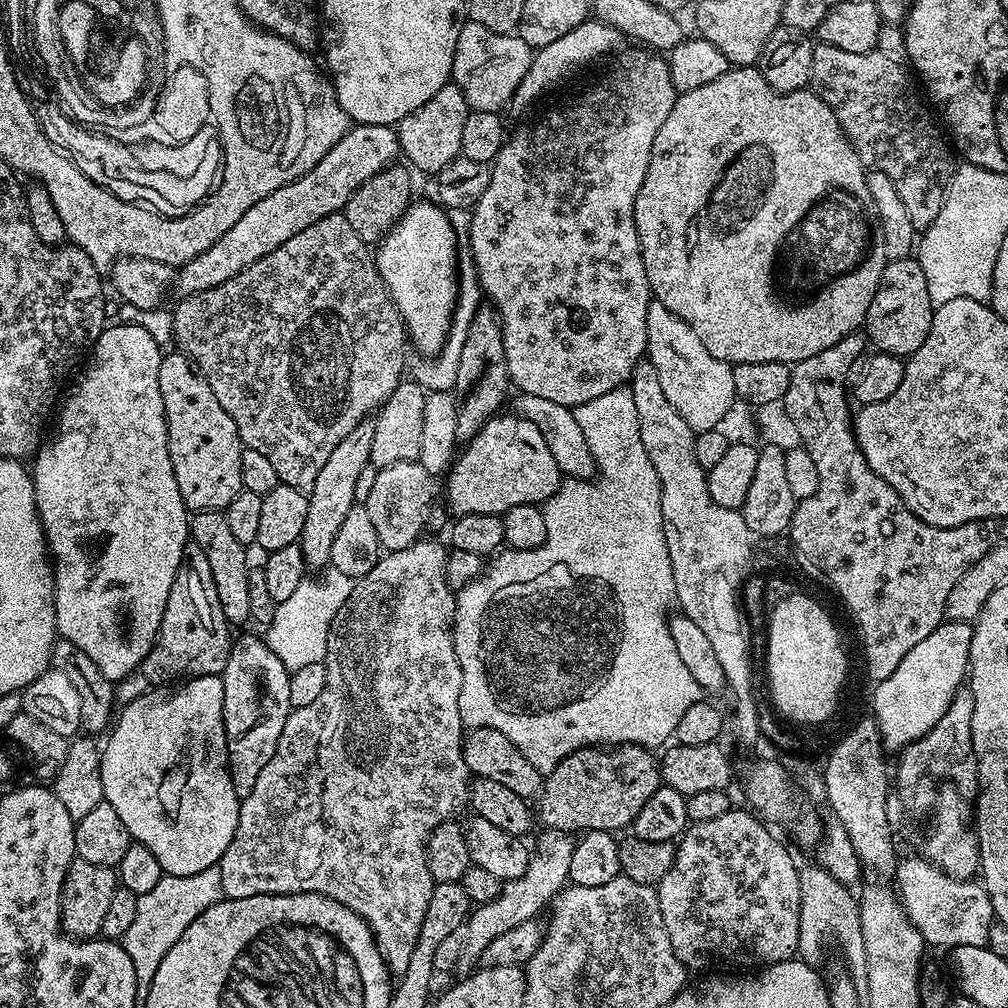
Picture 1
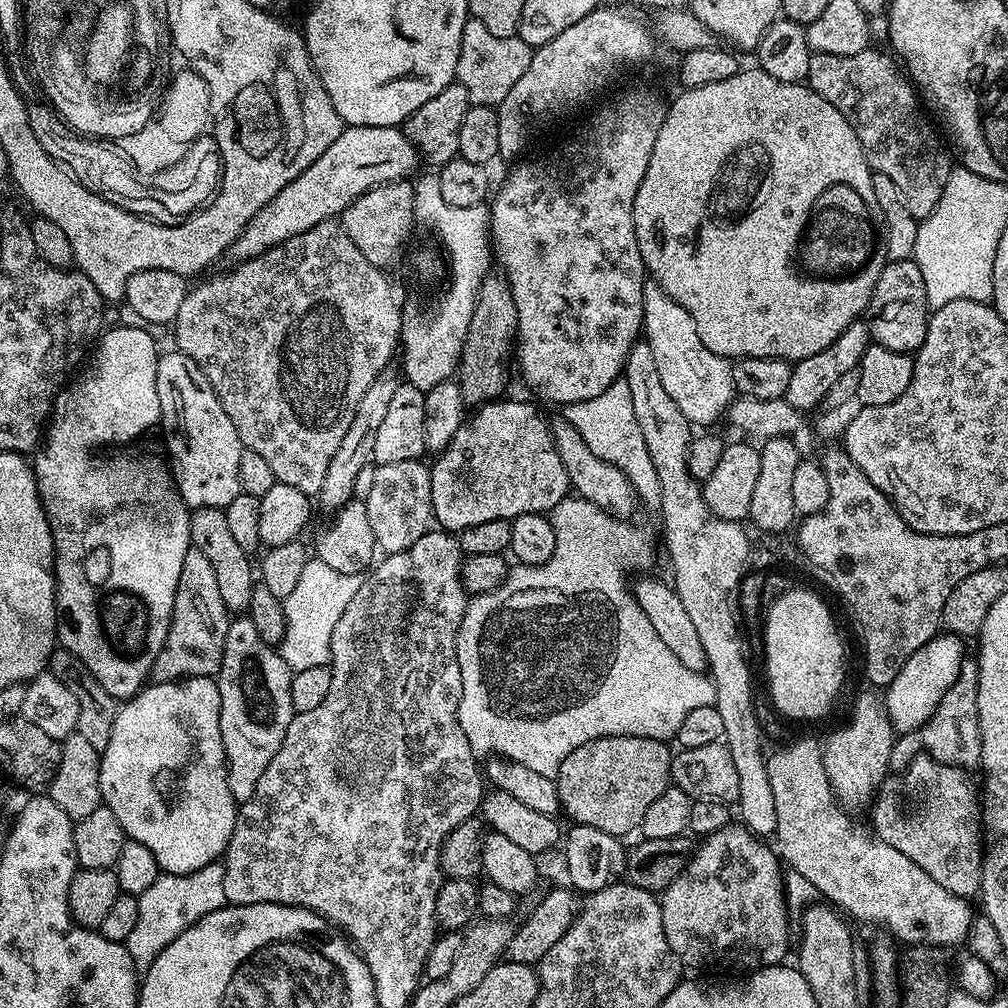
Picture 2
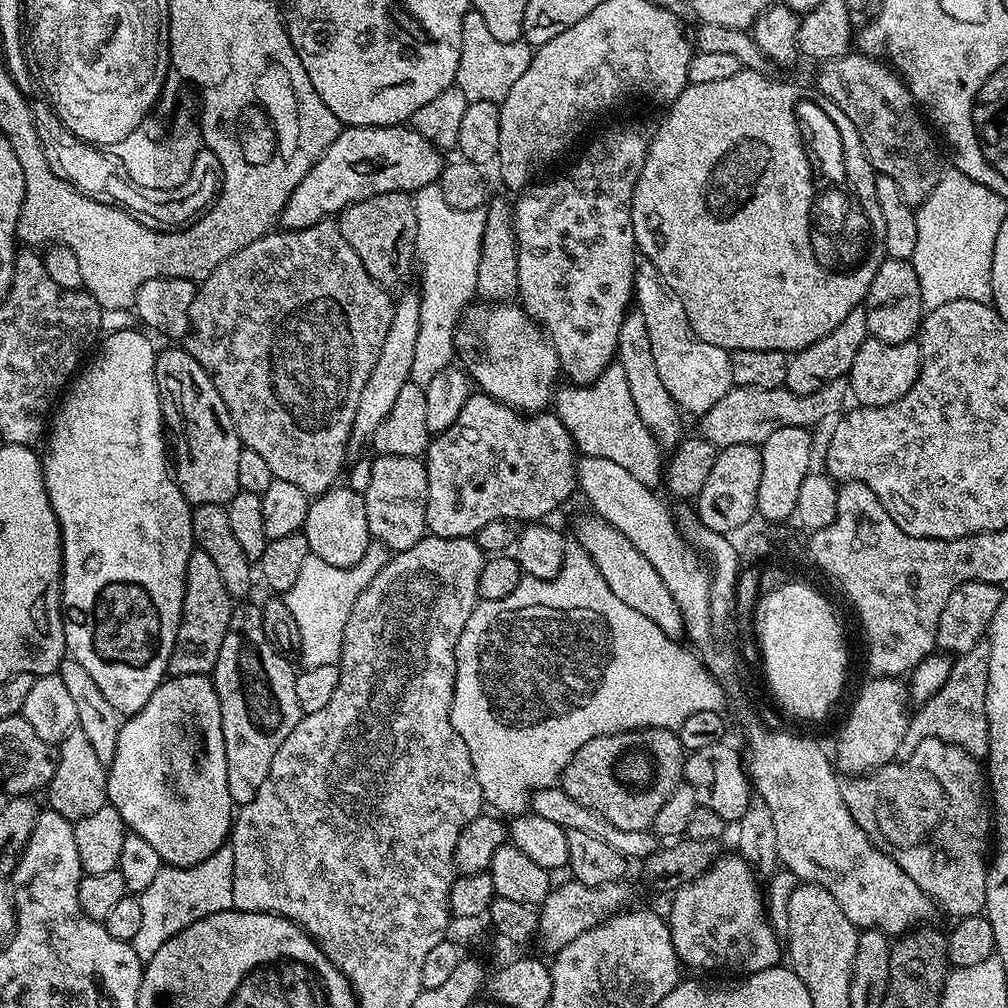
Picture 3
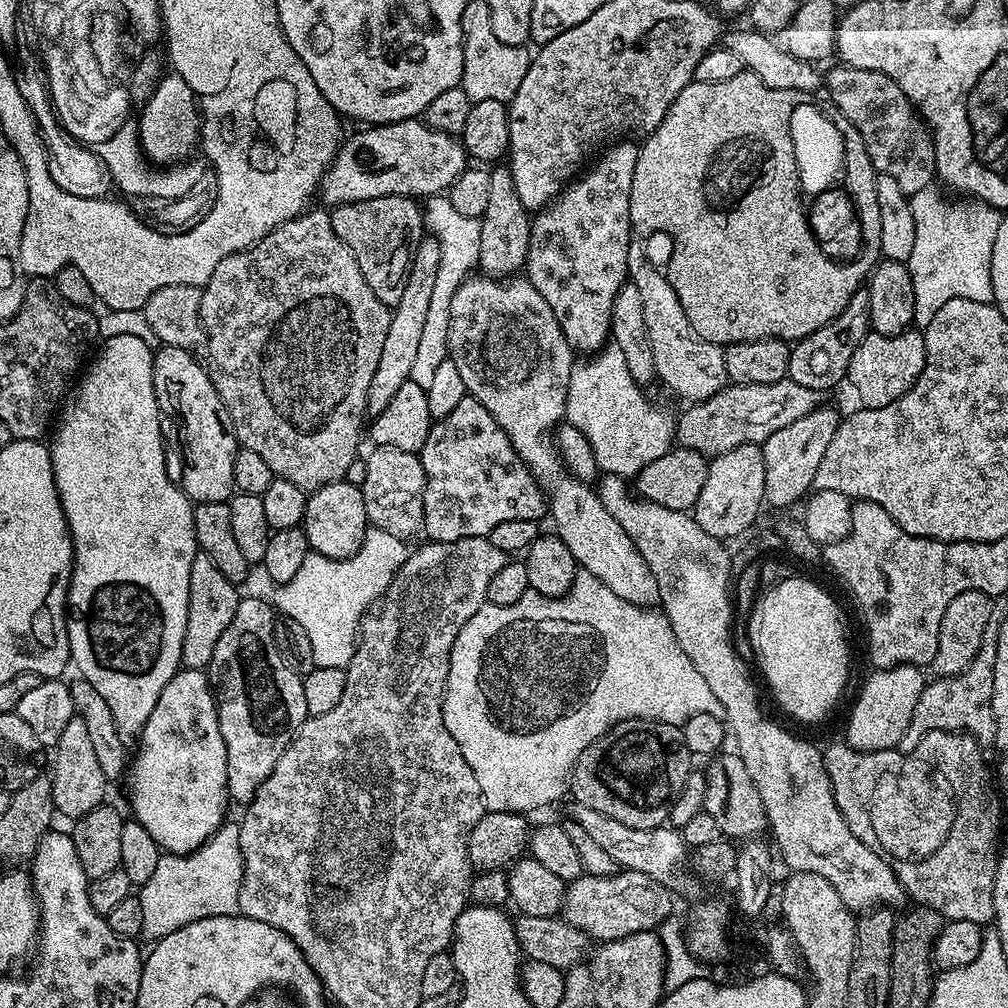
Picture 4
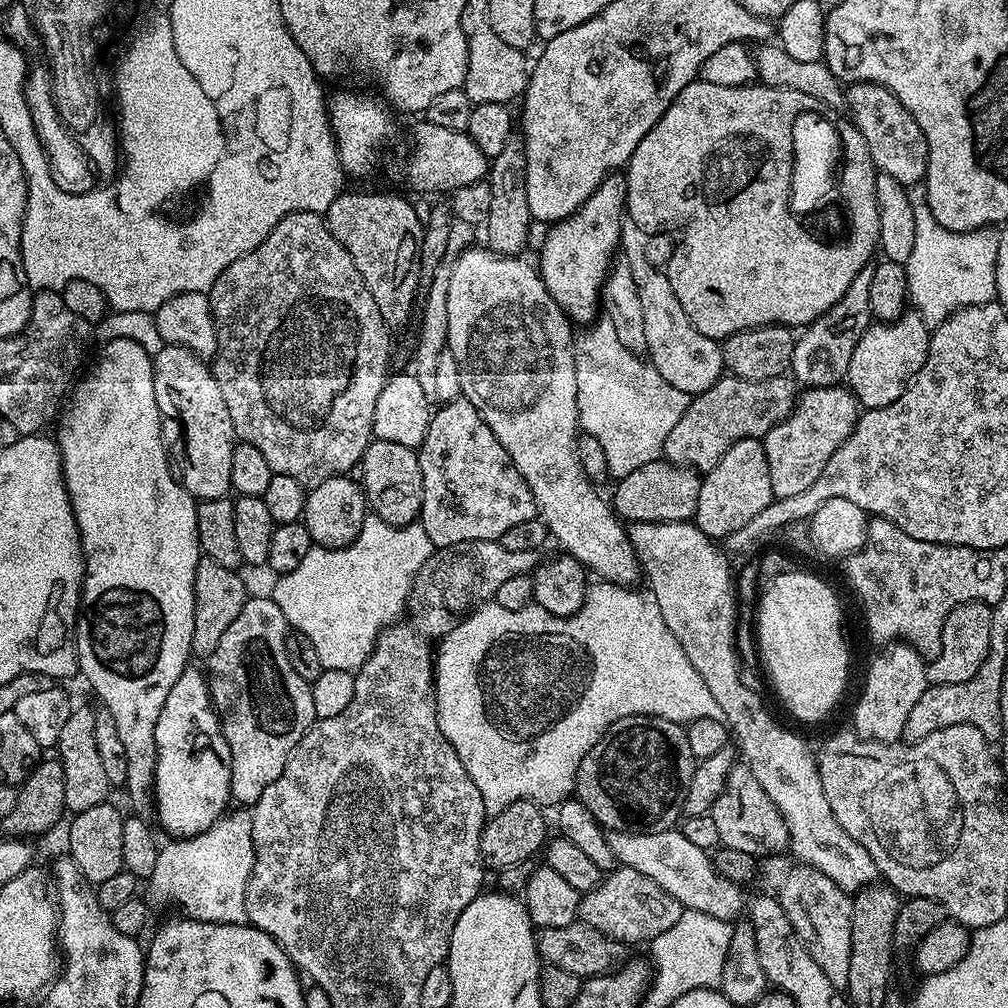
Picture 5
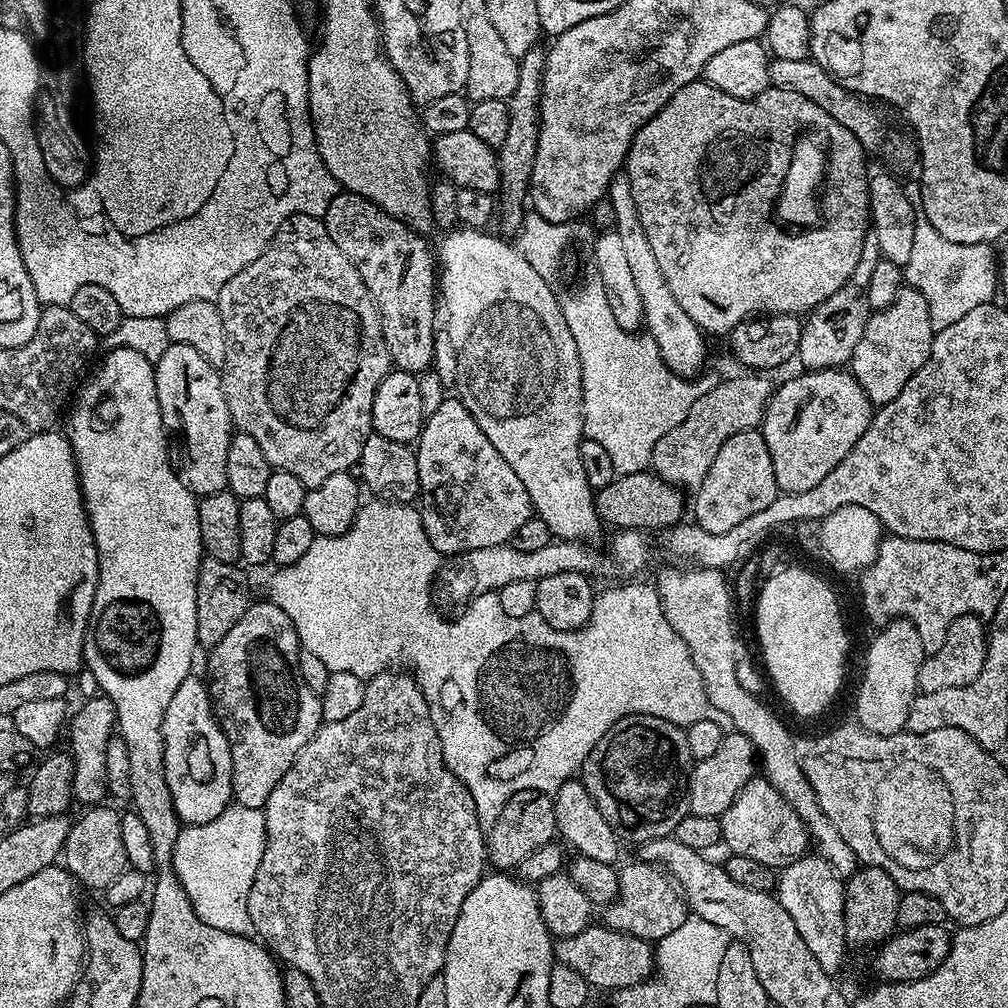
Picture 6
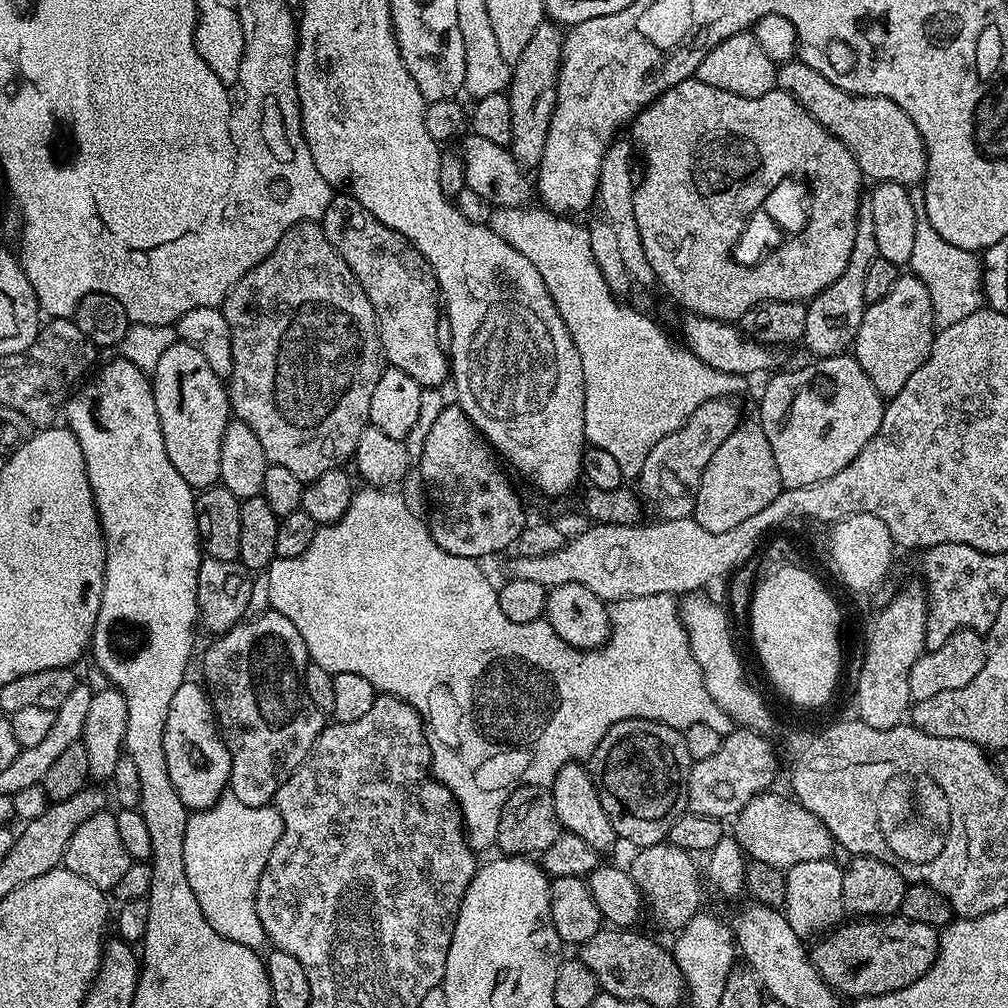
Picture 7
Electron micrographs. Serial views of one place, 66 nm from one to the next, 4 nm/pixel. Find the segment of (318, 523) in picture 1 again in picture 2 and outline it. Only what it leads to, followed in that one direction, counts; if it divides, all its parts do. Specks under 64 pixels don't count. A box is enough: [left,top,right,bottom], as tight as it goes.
[318,374,401,514]

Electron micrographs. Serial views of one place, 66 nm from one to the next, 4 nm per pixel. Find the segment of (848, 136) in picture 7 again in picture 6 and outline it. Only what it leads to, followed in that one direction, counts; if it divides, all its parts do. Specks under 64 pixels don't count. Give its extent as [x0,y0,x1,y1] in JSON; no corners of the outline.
[769,58,884,150]

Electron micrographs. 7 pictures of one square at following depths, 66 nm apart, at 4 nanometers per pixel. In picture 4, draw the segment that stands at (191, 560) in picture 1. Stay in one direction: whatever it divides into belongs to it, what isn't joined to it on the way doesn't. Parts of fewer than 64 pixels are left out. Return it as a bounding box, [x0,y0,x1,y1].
[180,551,241,669]

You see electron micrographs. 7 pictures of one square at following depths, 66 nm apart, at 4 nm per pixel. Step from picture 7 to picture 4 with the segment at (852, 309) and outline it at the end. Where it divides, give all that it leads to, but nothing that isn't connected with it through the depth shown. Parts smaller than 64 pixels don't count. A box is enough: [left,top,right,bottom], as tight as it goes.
[788,286,870,390]

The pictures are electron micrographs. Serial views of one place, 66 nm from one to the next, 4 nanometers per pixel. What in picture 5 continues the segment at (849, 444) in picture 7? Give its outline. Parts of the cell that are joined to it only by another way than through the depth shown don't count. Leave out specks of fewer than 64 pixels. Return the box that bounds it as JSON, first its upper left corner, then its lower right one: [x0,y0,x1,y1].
[764,386,858,500]

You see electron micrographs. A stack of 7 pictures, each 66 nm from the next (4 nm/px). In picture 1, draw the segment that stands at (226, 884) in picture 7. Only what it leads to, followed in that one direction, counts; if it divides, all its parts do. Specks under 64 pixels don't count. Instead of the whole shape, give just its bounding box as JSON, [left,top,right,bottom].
[123,867,224,990]

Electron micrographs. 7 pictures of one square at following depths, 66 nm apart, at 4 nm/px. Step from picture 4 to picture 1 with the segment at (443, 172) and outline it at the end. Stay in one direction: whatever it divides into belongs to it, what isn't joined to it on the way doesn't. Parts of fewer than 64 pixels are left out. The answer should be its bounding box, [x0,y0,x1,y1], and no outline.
[174,123,400,297]

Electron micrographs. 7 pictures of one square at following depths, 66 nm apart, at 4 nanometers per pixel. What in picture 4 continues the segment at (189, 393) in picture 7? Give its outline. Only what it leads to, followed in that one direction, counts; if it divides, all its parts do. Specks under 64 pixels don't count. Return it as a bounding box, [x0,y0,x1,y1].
[152,344,238,504]

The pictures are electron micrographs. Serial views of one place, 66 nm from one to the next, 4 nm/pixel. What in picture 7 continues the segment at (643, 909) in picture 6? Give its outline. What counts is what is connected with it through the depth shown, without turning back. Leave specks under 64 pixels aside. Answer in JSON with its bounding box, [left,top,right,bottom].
[630,842,702,930]

